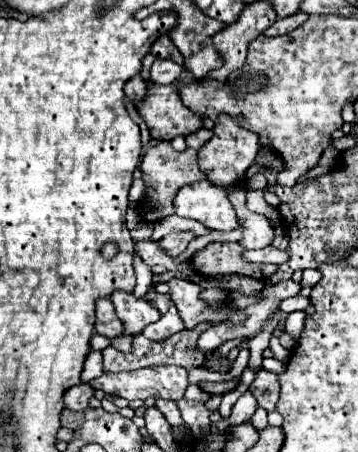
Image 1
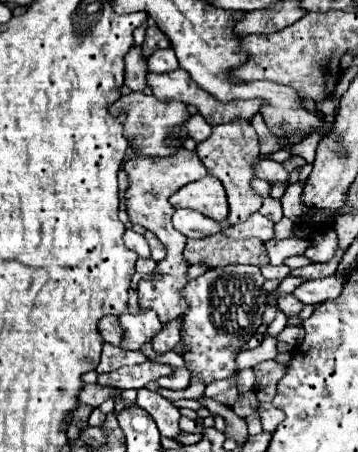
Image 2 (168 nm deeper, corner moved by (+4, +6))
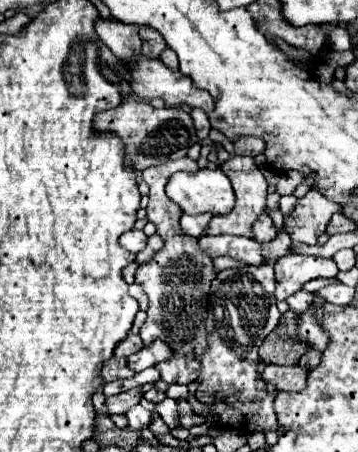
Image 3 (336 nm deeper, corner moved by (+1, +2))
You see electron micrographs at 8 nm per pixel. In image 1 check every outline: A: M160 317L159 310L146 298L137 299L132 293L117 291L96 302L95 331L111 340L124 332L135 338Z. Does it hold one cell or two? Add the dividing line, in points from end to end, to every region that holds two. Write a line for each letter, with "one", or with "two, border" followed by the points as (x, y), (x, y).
A: two, border (110, 298), (115, 314), (124, 331)

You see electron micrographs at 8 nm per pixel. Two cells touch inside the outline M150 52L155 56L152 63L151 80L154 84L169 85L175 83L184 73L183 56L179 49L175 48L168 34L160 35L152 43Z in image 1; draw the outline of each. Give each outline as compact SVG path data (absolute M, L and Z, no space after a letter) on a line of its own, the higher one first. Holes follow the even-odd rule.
M168 34L160 35L154 43L152 43L150 52L156 59L172 59L178 65L183 65L183 56L179 49L175 48Z
M156 59L152 63L151 80L154 84L169 85L175 83L184 73L184 67L172 59Z

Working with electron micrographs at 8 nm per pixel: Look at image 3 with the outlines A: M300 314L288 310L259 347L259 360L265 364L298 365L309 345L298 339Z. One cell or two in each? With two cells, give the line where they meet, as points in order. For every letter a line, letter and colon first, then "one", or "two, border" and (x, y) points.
A: one

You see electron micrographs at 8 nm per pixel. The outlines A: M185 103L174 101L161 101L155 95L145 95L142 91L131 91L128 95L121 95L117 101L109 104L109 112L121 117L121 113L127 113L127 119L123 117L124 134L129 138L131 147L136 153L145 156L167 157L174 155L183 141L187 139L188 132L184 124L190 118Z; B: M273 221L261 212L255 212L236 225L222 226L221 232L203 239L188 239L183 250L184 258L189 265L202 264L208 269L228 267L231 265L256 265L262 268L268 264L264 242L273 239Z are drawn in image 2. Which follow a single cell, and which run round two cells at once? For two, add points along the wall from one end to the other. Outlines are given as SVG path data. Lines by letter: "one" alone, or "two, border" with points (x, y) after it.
A: one
B: two, border (220, 233), (231, 238), (255, 237), (263, 242)

